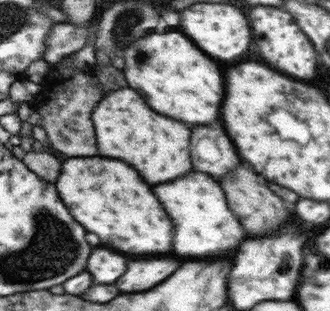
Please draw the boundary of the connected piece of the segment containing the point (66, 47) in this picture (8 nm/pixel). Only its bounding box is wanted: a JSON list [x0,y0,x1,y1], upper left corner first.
[43,23,90,64]

